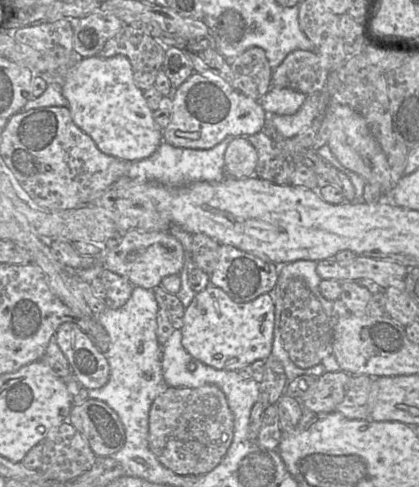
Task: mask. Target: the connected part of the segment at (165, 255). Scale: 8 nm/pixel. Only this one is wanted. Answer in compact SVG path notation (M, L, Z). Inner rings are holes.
M129 230L120 243L103 253L105 268L127 279L132 285L154 290L161 280L179 274L185 261L185 250L181 243L167 232L144 232Z

